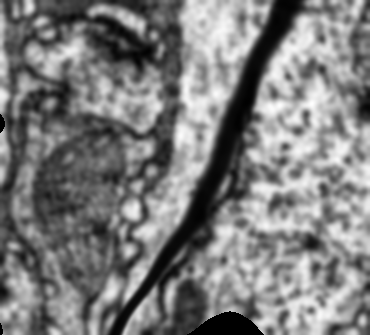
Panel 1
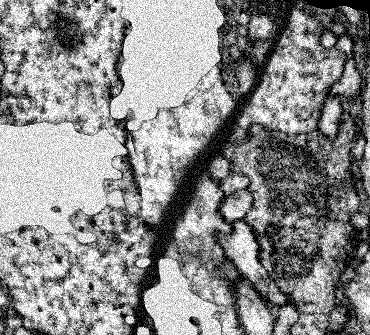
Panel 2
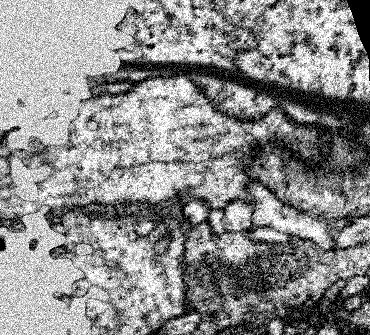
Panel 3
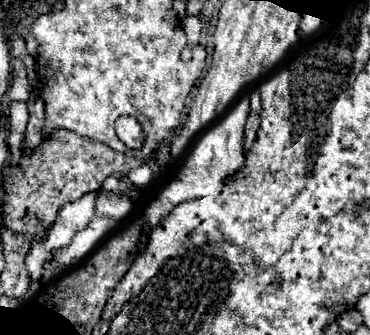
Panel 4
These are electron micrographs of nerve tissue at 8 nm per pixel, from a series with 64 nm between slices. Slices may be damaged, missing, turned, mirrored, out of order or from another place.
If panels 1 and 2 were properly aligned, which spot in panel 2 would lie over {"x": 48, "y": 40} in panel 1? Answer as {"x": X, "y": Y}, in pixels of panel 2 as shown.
{"x": 321, "y": 46}

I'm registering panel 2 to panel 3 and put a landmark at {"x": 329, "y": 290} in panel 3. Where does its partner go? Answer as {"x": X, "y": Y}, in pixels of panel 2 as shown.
{"x": 336, "y": 283}

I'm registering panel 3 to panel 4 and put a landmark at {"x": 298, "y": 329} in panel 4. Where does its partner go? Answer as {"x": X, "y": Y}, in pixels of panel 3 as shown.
{"x": 283, "y": 0}

